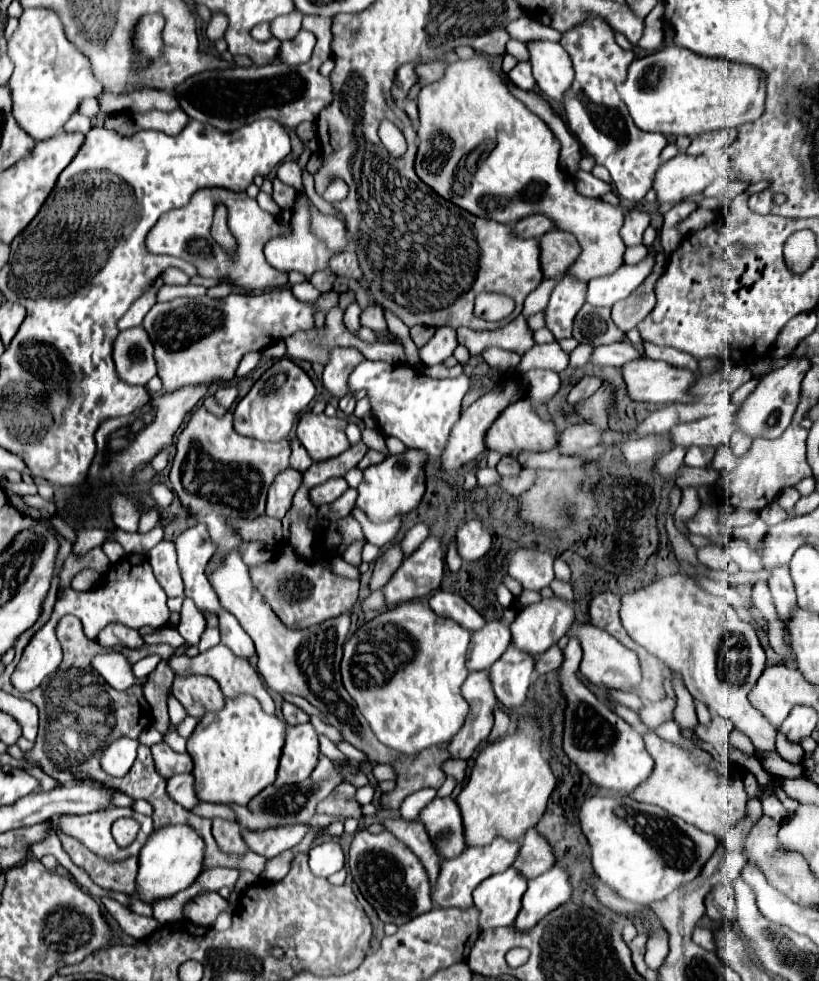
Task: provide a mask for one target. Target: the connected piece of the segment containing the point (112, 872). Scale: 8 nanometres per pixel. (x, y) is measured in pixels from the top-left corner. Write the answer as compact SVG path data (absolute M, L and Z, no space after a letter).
M56 828L65 852L69 858L81 866L97 886L111 892L123 892L133 894L135 892L135 874L137 874L137 856L129 856L121 862L109 862L97 854L93 854L87 846L83 846L79 840L71 838Z

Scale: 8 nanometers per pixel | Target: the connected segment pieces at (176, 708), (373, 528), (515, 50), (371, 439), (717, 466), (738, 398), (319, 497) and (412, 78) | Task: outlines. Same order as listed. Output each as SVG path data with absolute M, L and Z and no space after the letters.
M173 696L167 698L167 706L169 706L169 716L171 716L171 726L169 726L169 730L175 730L175 726L187 716L187 712L185 712L185 708L181 706L181 702L179 702L177 698L173 698Z
M353 508L351 510L351 516L361 524L363 528L363 534L367 538L367 542L375 544L375 546L387 546L395 540L395 536L399 534L401 530L401 516L393 516L391 520L387 522L373 522L361 508Z
M509 40L509 42L507 42L507 46L505 46L505 52L507 52L507 54L511 54L513 58L517 58L519 62L529 58L525 44L523 44L523 42L517 42L517 40Z
M363 428L363 432L361 432L361 442L365 442L369 448L379 450L379 452L383 452L385 456L389 456L389 452L387 452L387 448L385 448L383 434L381 434L379 430L375 430L375 428Z
M721 444L715 452L715 458L711 460L709 468L713 470L731 470L735 466L735 454L731 452L731 448L727 444Z
M749 380L747 384L743 384L741 388L737 388L735 392L733 392L733 402L735 404L739 404L739 402L743 402L747 396L749 396L749 392L751 390L755 390L755 386L759 384L759 380Z
M345 478L327 480L325 484L311 488L311 502L317 504L317 506L319 506L319 504L331 504L331 502L337 500L347 488L349 488L349 486L347 486Z
M405 64L405 66L399 68L399 72L397 72L397 82L395 82L395 86L393 86L393 96L395 96L397 104L403 104L403 102L407 100L409 90L411 90L413 84L417 84L417 82L419 82L419 78L417 78L417 72L415 72L413 66Z

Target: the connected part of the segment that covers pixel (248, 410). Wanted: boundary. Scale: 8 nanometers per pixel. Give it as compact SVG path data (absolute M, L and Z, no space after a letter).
M289 358L277 360L247 392L247 396L235 408L235 430L243 436L251 436L263 442L279 442L289 438L299 412L307 408L307 404L315 396L315 386L311 378Z

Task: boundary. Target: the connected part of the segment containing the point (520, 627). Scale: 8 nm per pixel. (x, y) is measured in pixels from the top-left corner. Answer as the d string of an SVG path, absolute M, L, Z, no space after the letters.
M553 596L519 610L511 622L511 642L517 650L533 656L543 654L567 634L575 620L573 606Z

